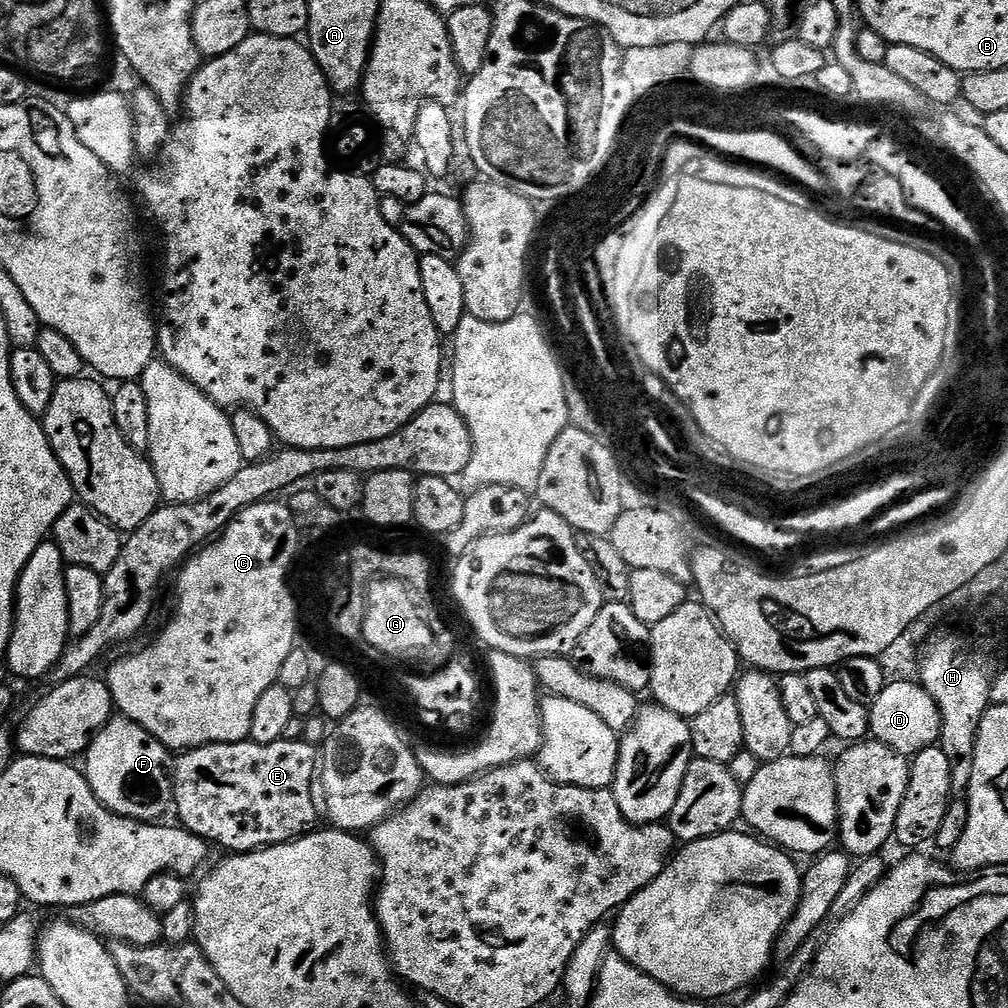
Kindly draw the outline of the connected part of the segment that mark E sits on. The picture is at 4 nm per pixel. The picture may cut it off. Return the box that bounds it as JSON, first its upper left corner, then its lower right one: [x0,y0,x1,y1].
[171,738,318,854]

